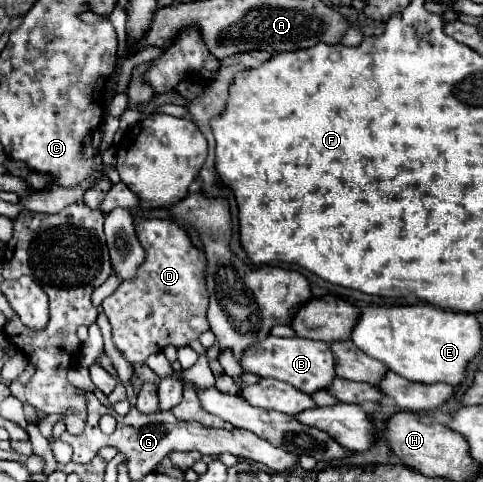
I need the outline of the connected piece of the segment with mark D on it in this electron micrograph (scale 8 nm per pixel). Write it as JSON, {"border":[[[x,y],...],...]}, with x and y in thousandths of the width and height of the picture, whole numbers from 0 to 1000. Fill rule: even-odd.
{"border":[[[306,454],[282,463],[286,496],[302,521],[302,541],[277,583],[257,583],[215,620],[211,645],[232,674],[236,720],[273,757],[306,737],[340,728],[348,716],[373,724],[431,687],[431,604],[427,533],[398,504],[389,483],[356,459]]]}

